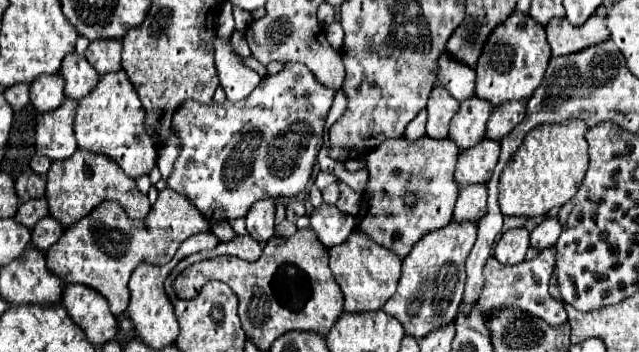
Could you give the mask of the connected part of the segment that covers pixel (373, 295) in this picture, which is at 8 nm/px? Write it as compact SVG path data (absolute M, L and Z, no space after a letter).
M353 232L343 244L329 248L329 268L345 296L343 310L349 314L357 314L383 308L387 298L395 294L401 274L401 260L391 250L383 250L383 246L375 246L375 242L369 242L365 234Z

